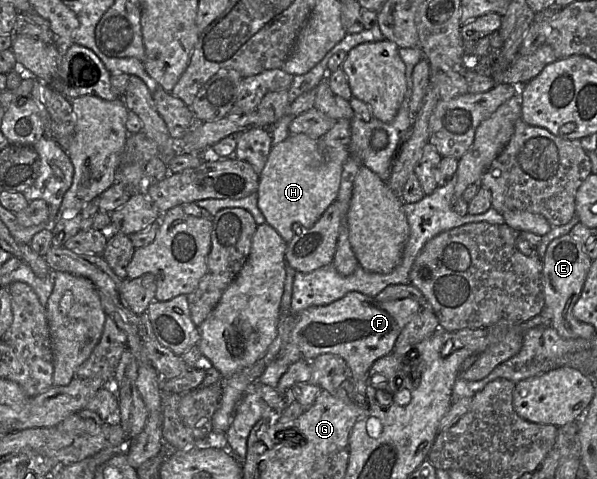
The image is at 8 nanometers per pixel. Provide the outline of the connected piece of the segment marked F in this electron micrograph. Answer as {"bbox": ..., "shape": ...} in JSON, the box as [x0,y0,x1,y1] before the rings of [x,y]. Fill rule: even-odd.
{"bbox":[291,291,421,381],"shape":[[[351,291],[328,305],[309,307],[298,314],[296,324],[291,331],[292,340],[299,347],[304,359],[312,361],[321,354],[327,353],[338,355],[350,368],[352,378],[356,381],[364,381],[372,364],[393,351],[400,332],[421,308],[419,303],[413,299],[378,301],[375,297]]]}

